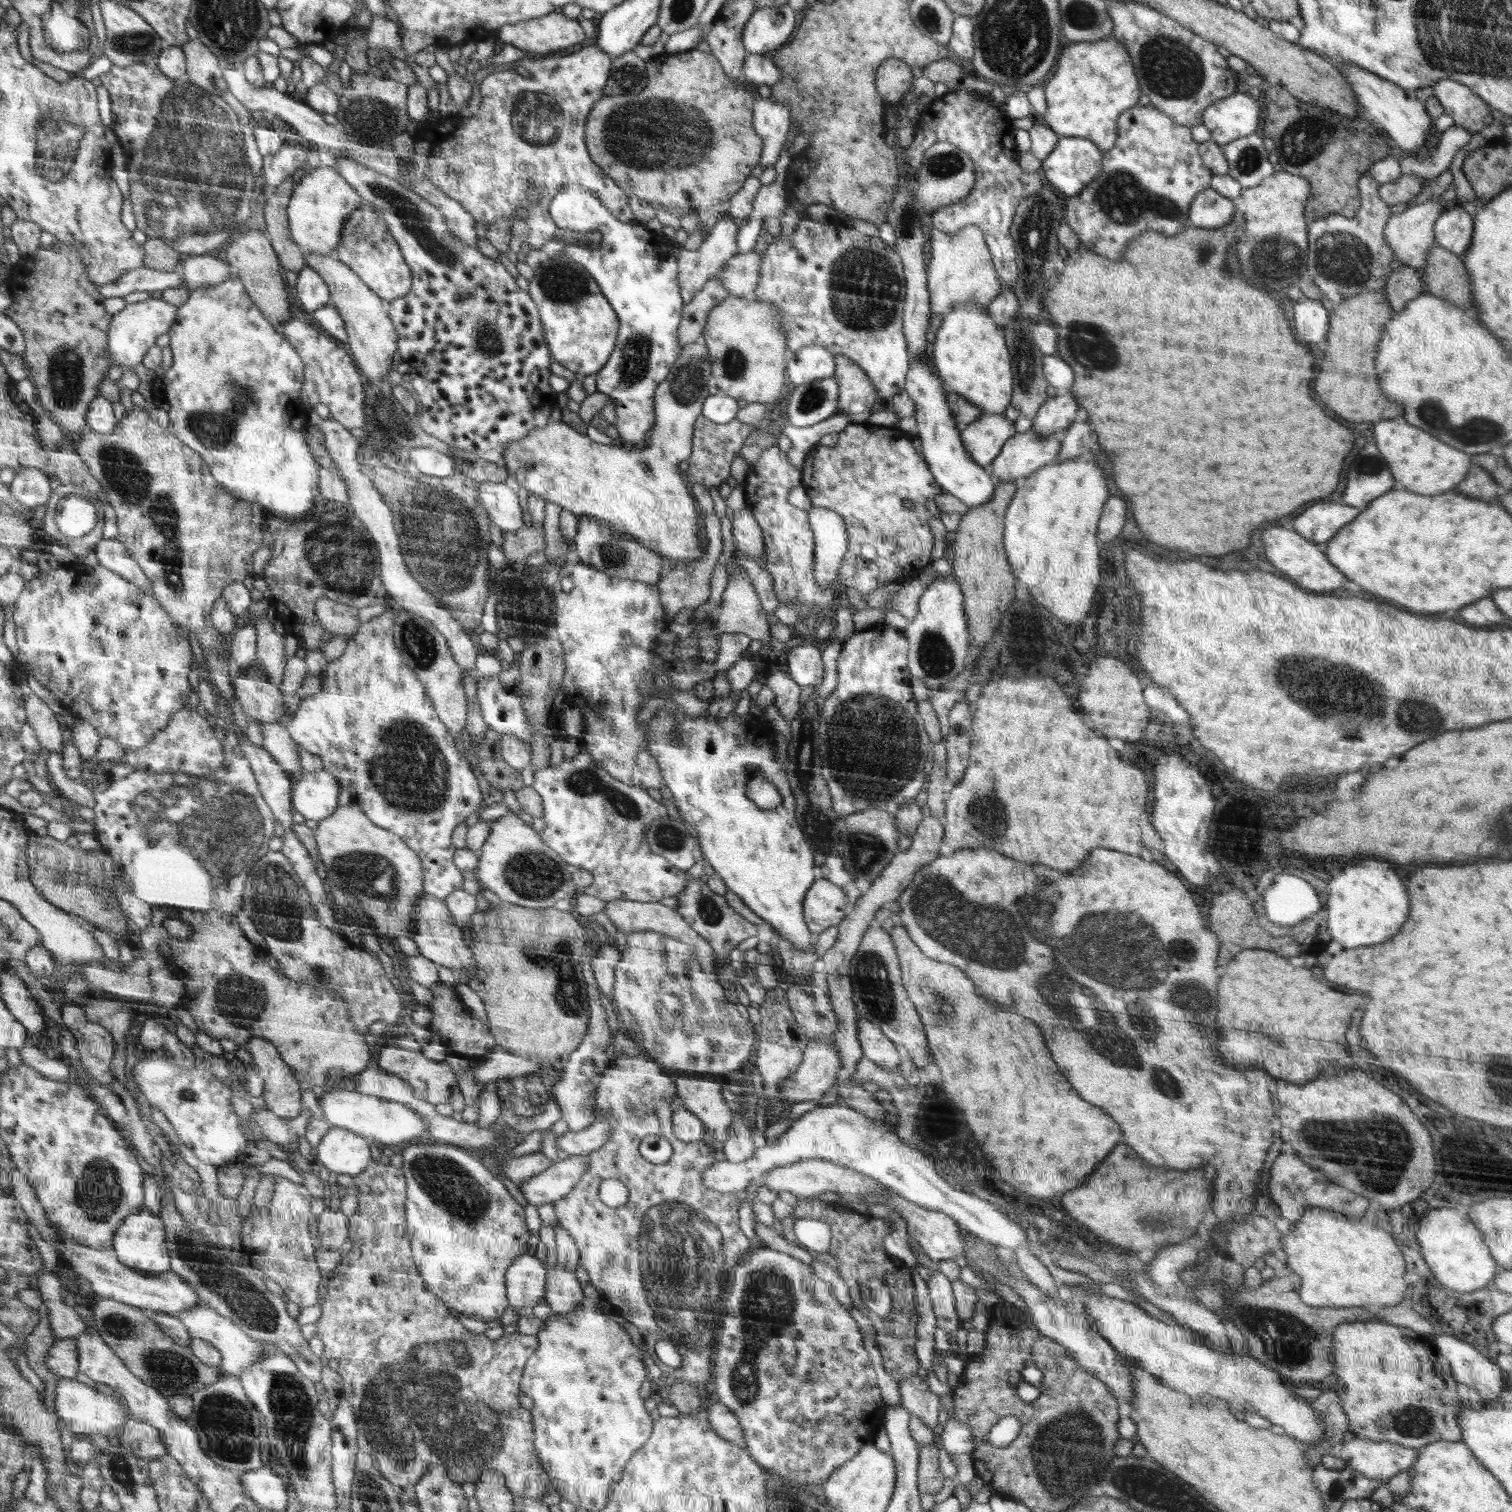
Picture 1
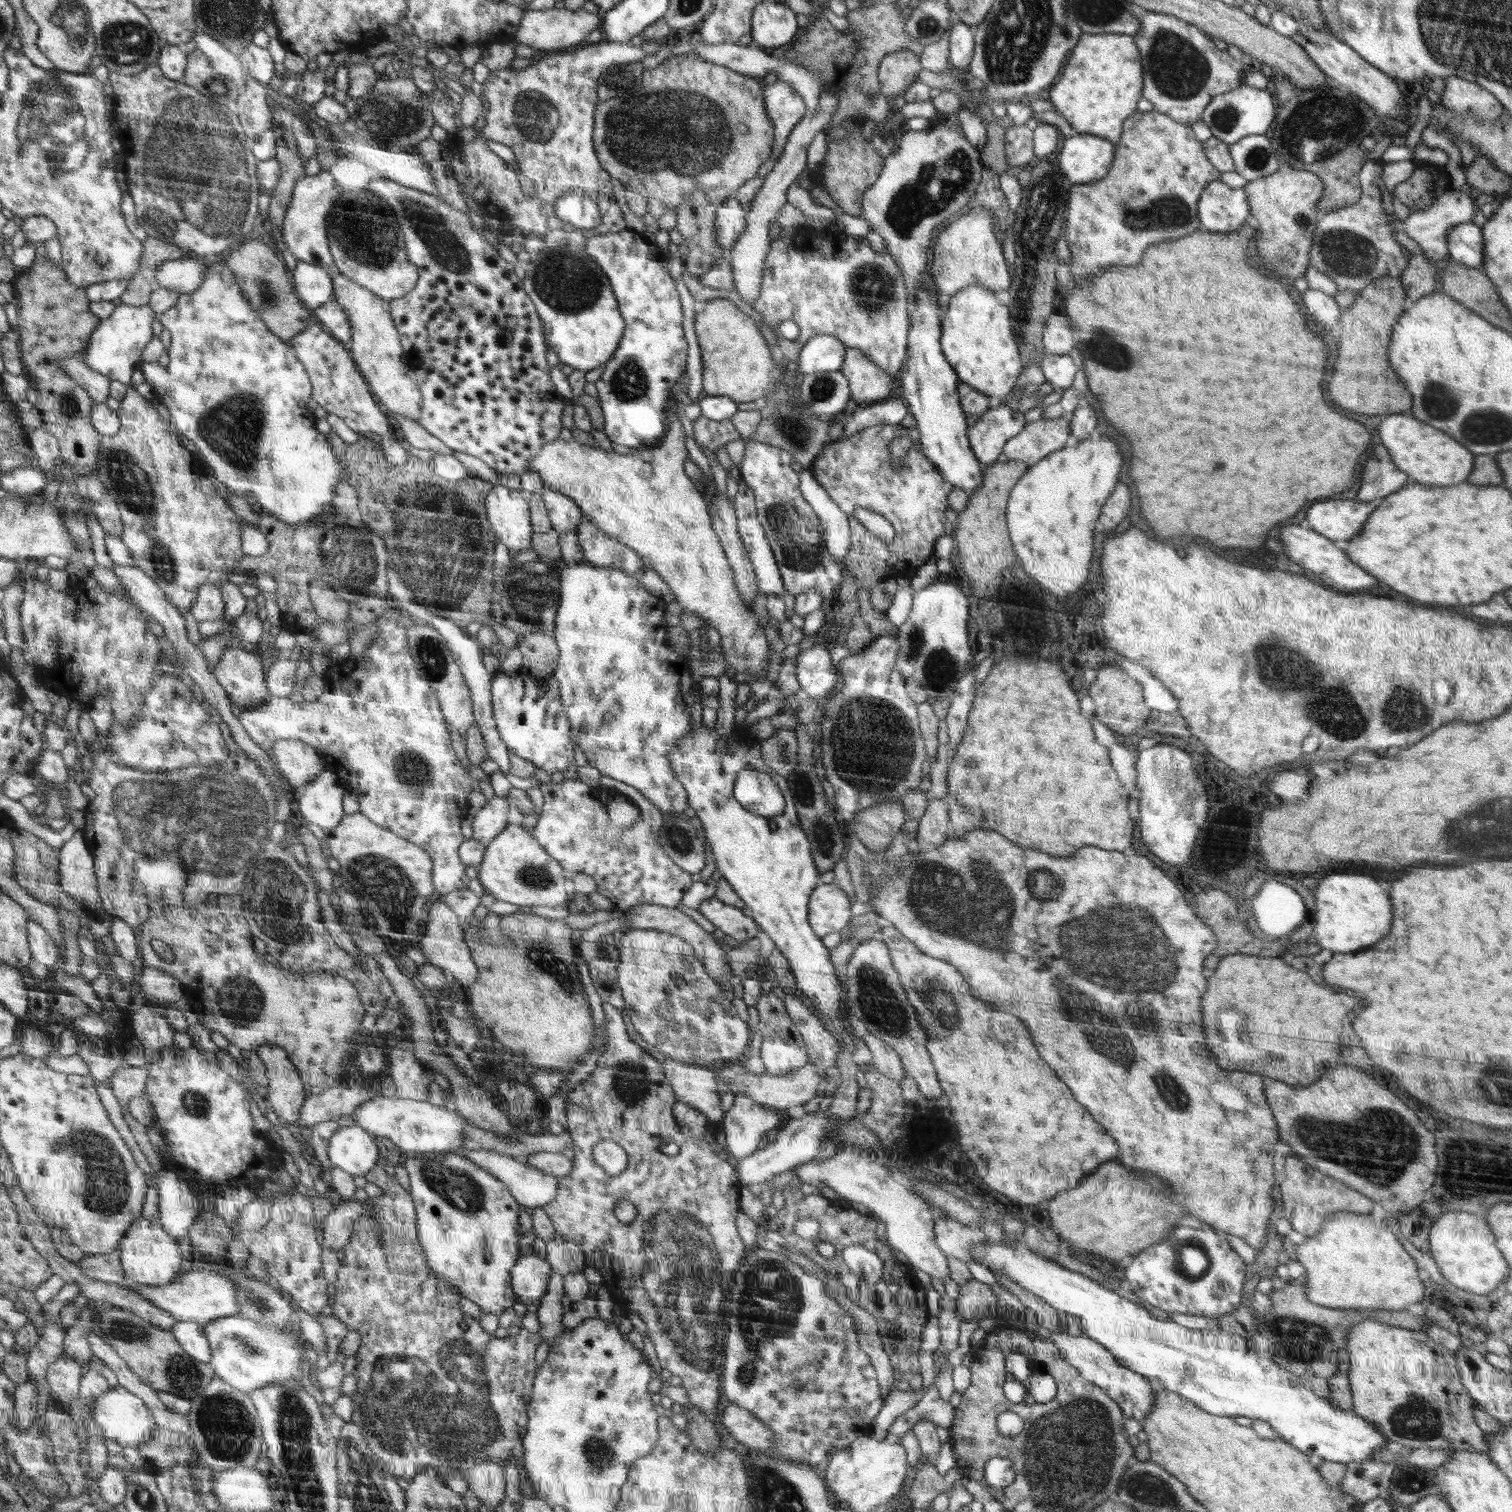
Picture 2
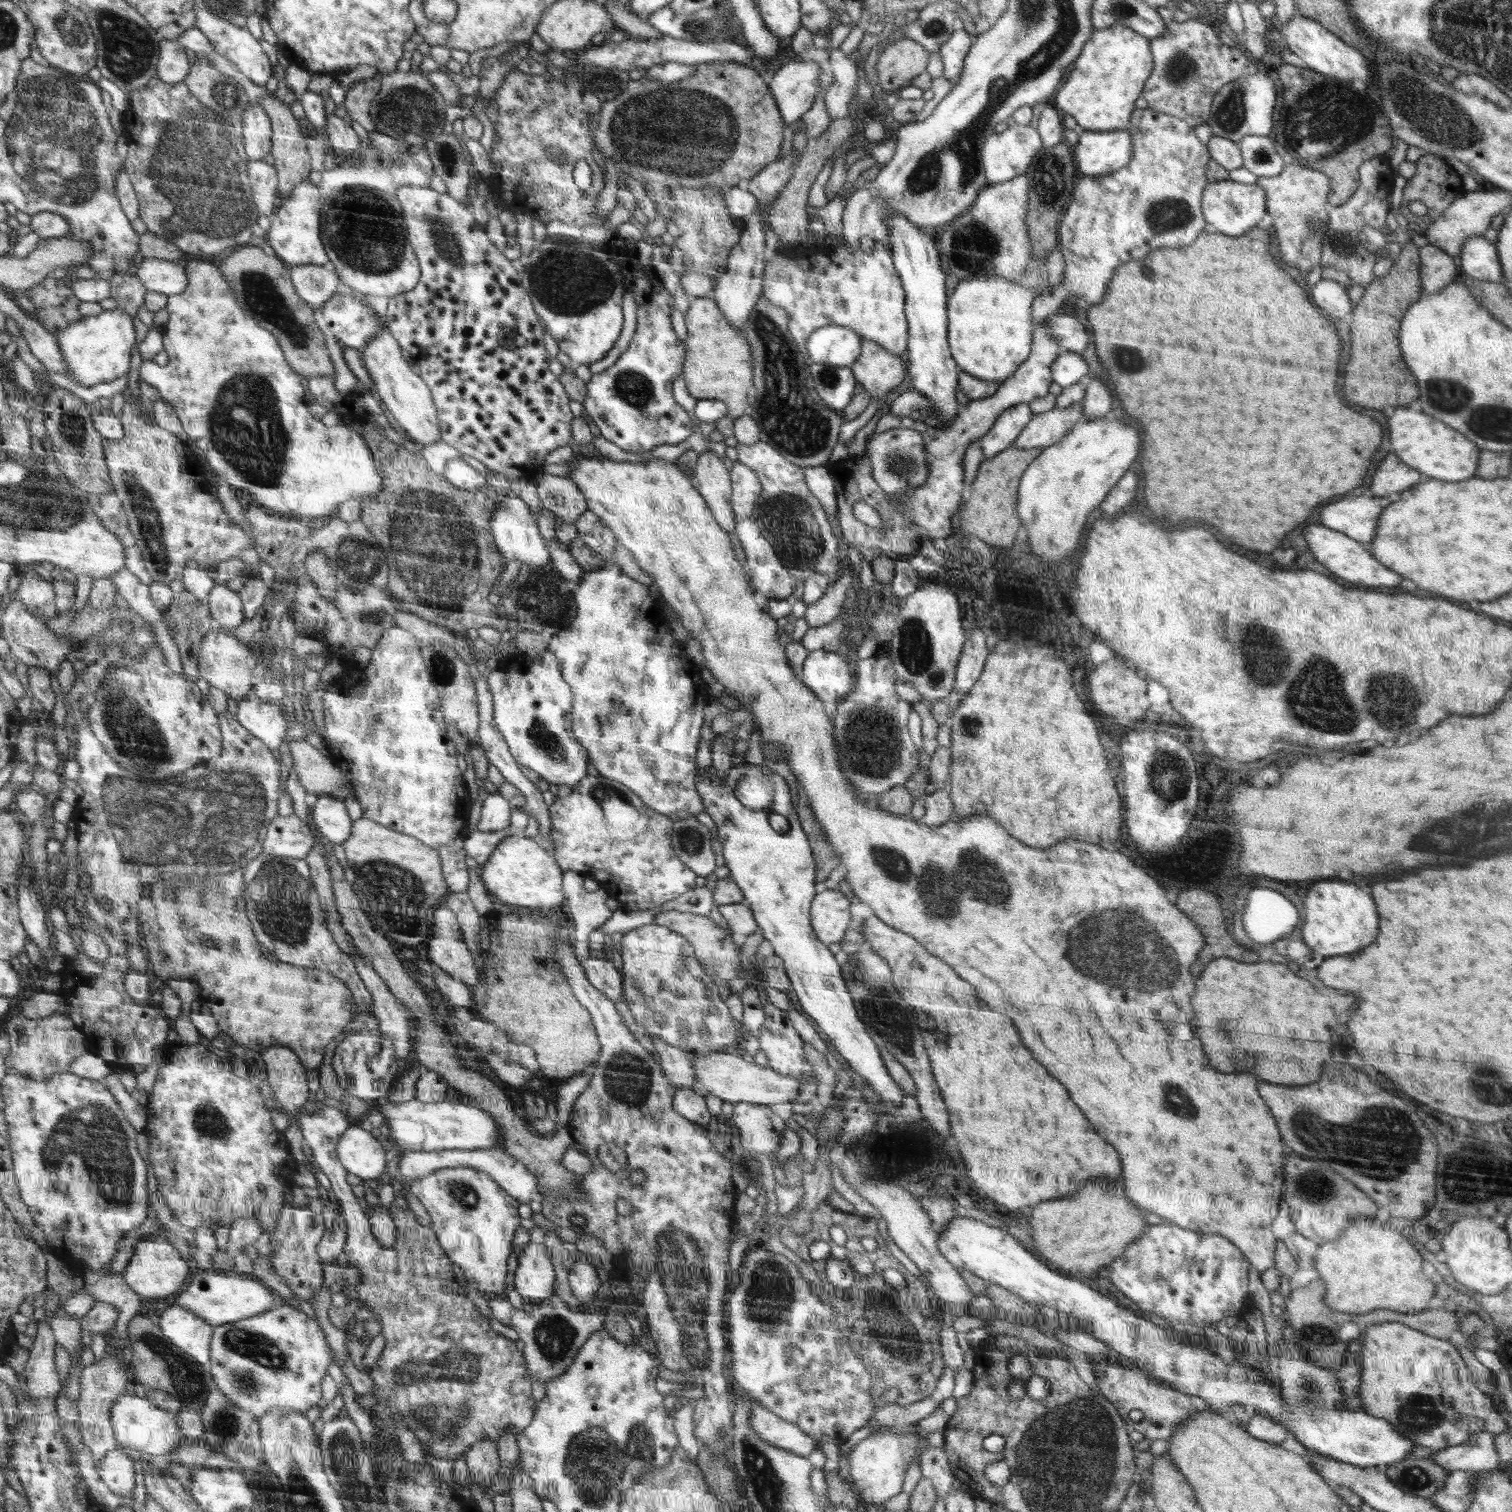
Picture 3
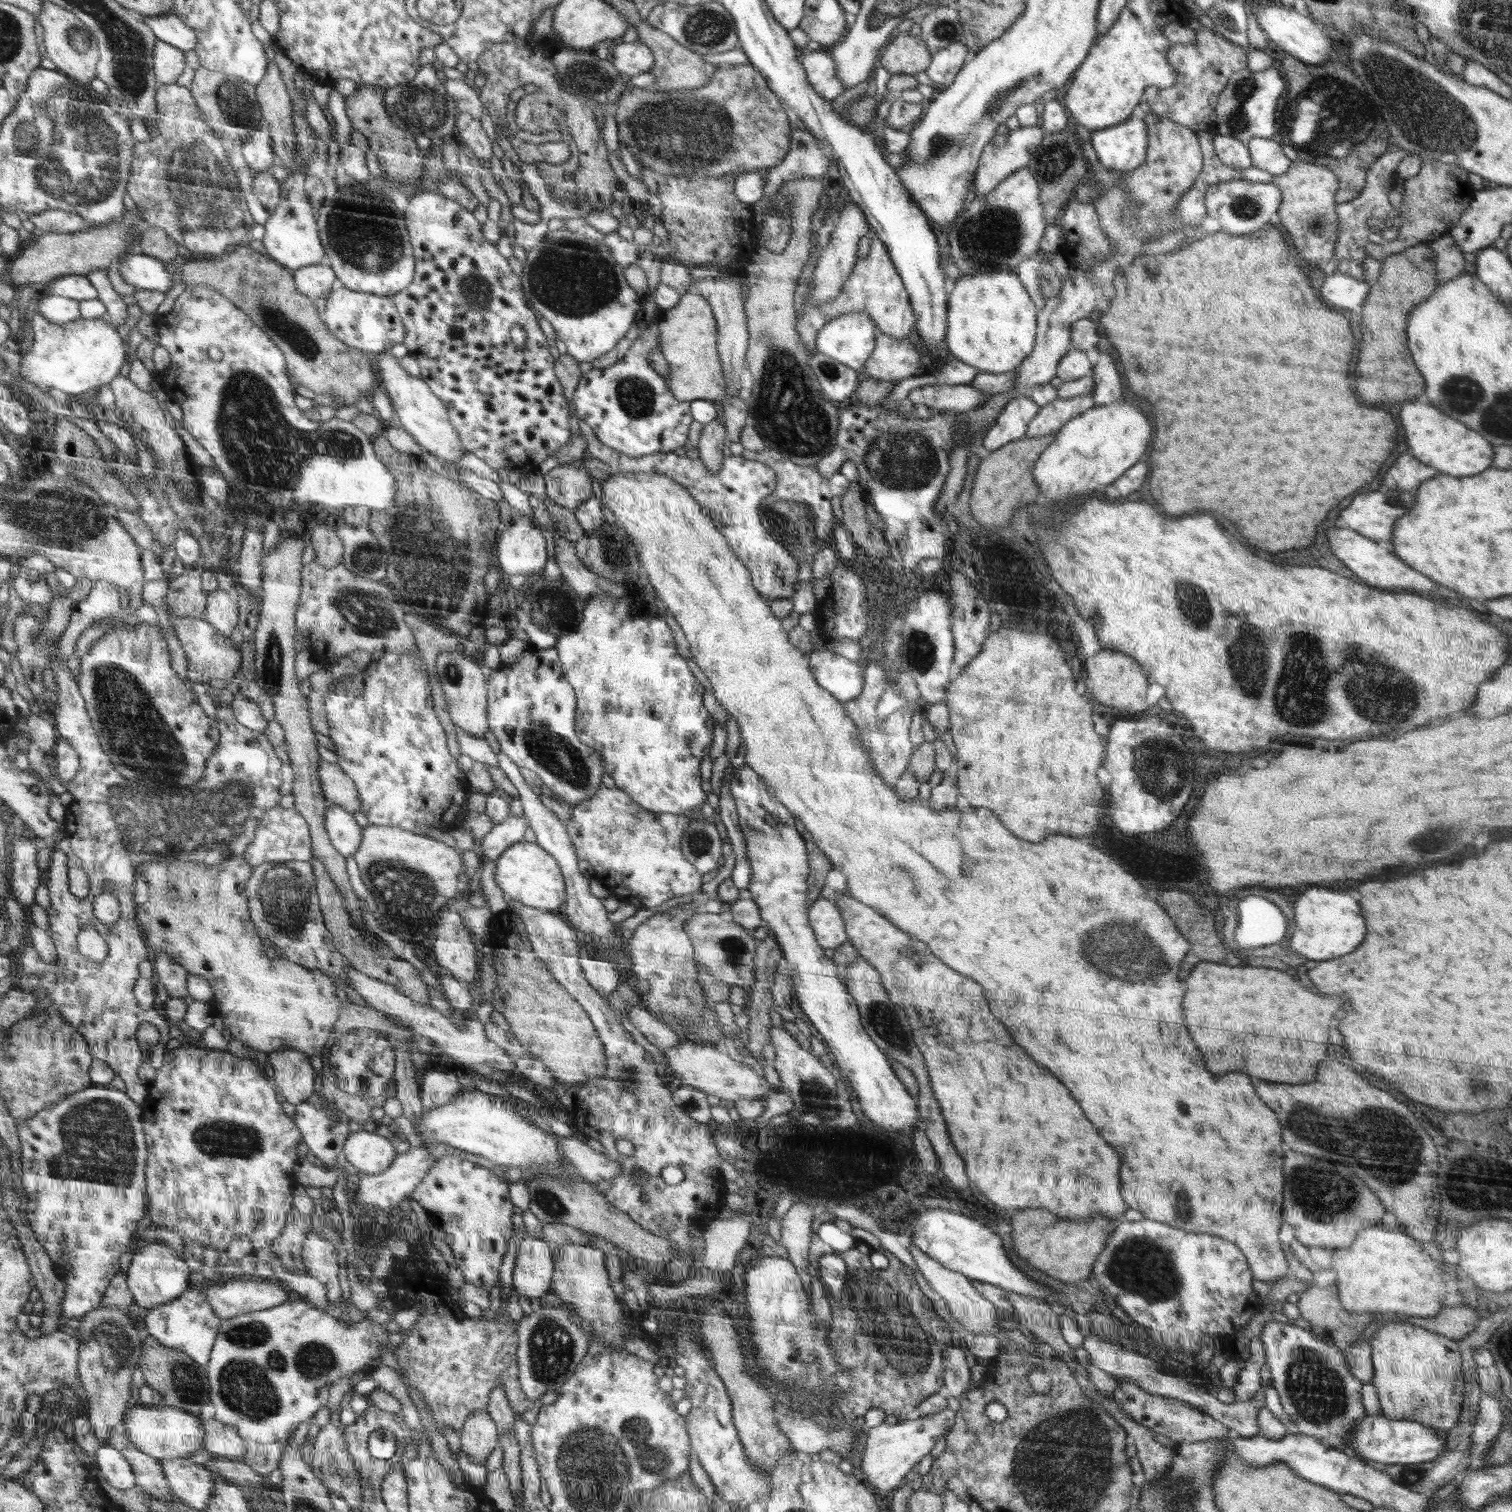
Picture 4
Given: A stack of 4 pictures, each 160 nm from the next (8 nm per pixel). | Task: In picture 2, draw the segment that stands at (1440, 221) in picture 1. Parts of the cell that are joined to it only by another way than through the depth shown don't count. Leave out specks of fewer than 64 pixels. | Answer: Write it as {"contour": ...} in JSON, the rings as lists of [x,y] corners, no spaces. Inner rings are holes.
{"contour":[[[1463,222],[1447,230],[1448,258],[1481,270],[1485,258],[1483,232],[1473,222]]]}

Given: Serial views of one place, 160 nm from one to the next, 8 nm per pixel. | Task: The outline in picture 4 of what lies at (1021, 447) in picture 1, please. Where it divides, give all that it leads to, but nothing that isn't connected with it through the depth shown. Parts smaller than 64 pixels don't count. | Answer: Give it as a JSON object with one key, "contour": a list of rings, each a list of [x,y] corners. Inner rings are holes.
{"contour":[[[1090,394],[1074,398],[1057,398],[1038,411],[1036,418],[1030,422],[1025,436],[1038,438],[1057,434],[1069,420],[1080,416],[1096,406],[1096,401]]]}

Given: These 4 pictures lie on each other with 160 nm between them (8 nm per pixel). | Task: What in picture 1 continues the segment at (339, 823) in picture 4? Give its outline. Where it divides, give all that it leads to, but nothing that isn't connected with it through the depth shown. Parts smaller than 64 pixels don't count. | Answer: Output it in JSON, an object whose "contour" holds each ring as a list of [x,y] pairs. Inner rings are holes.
{"contour":[[[324,769],[319,772],[304,770],[302,778],[293,785],[293,810],[310,820],[311,824],[332,815],[339,807],[336,779]]]}

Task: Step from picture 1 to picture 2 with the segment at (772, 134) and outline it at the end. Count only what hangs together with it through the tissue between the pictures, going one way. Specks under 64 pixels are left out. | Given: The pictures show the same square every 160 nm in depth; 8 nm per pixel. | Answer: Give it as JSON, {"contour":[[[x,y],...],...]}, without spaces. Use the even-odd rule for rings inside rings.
{"contour":[[[778,81],[774,85],[768,85],[766,88],[766,112],[772,122],[774,122],[774,133],[777,134],[777,139],[774,140],[774,148],[772,159],[780,158],[783,154],[786,141],[793,133],[793,129],[801,123],[801,118],[805,116],[806,105],[802,97],[798,95],[797,90],[792,89],[792,86],[786,82]]]}

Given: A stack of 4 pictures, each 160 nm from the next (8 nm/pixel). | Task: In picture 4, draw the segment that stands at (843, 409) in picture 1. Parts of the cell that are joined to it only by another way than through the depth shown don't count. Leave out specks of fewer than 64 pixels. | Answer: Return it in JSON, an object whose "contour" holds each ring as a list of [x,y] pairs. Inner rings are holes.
{"contour":[[[880,332],[876,336],[876,347],[863,367],[870,378],[901,381],[920,368],[922,354],[912,343],[911,336],[896,339]]]}

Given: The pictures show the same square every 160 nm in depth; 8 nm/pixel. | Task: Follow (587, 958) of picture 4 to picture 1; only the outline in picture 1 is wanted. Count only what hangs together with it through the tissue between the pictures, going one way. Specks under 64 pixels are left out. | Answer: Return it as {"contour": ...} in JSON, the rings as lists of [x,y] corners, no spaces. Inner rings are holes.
{"contour":[[[606,944],[601,952],[591,958],[591,966],[597,985],[604,995],[613,1002],[613,986],[615,983],[615,966],[620,960],[621,952],[615,945]]]}

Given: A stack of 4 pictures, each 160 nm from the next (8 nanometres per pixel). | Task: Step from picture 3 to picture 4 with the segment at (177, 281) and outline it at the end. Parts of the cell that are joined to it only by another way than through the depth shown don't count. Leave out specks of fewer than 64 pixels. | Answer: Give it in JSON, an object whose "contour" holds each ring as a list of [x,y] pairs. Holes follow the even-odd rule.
{"contour":[[[142,251],[126,256],[120,268],[125,279],[139,289],[167,293],[175,283],[175,278],[165,261]]]}

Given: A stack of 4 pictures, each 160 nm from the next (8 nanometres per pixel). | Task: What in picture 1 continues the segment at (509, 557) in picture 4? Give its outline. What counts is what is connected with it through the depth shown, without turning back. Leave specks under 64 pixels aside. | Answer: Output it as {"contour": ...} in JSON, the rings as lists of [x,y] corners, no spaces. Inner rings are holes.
{"contour":[[[512,483],[480,484],[480,501],[485,504],[490,520],[498,524],[502,531],[518,531],[525,526],[518,500],[517,489]]]}

